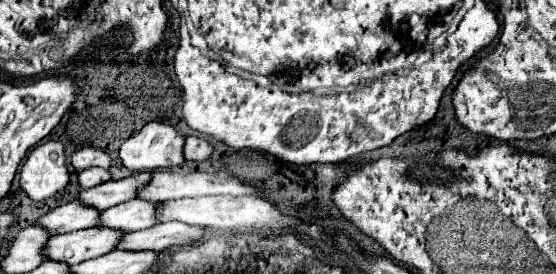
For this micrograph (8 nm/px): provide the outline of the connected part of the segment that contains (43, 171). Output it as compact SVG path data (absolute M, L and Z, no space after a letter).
M59 141L37 145L19 175L19 185L33 201L45 201L65 189L69 171L65 165L65 147Z

